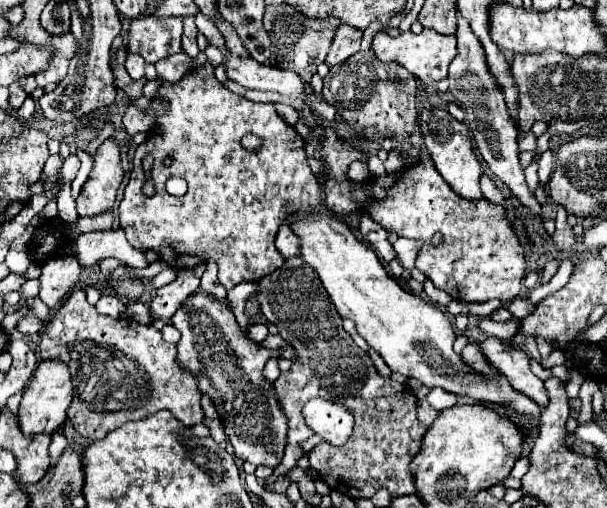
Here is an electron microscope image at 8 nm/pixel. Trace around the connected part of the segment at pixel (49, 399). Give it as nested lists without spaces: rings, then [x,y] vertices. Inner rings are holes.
[[[58,358],[52,360],[42,360],[30,380],[30,384],[26,386],[24,398],[20,402],[20,428],[24,430],[26,436],[36,436],[40,432],[56,432],[64,420],[66,420],[66,410],[72,404],[74,398],[74,388],[72,388],[72,376],[68,366],[64,366]]]

